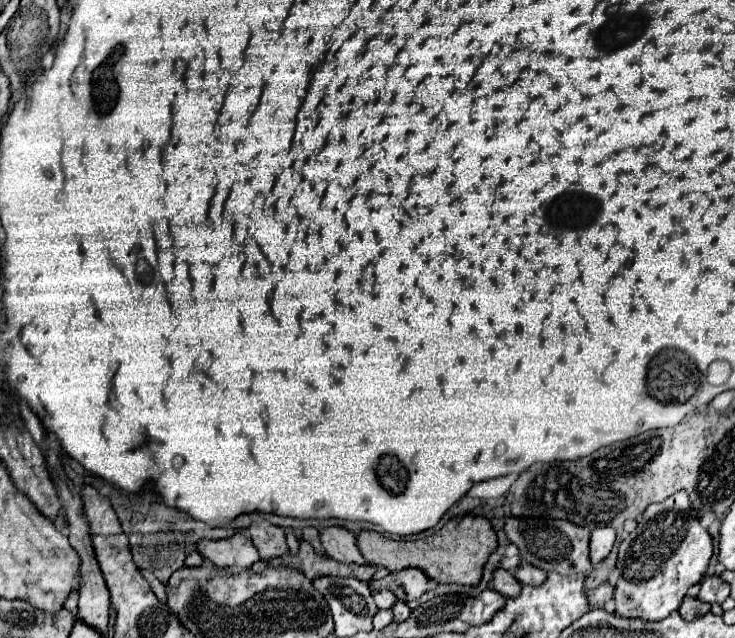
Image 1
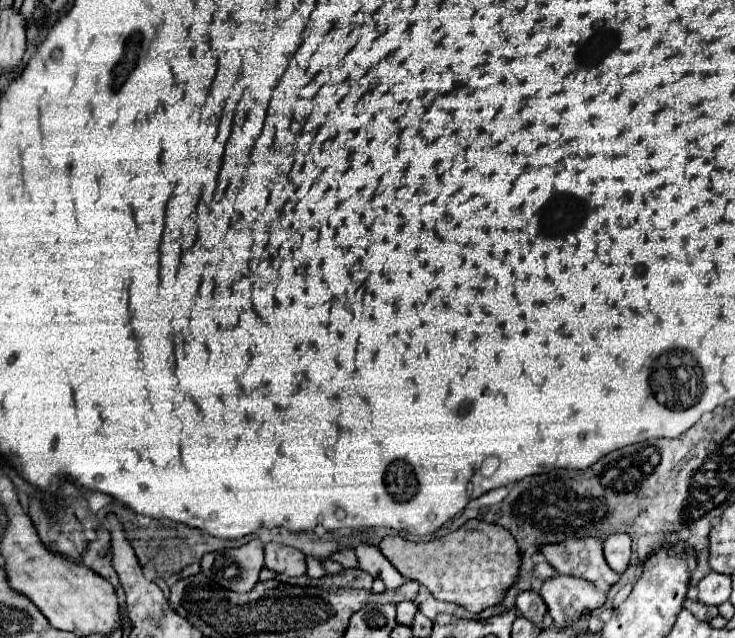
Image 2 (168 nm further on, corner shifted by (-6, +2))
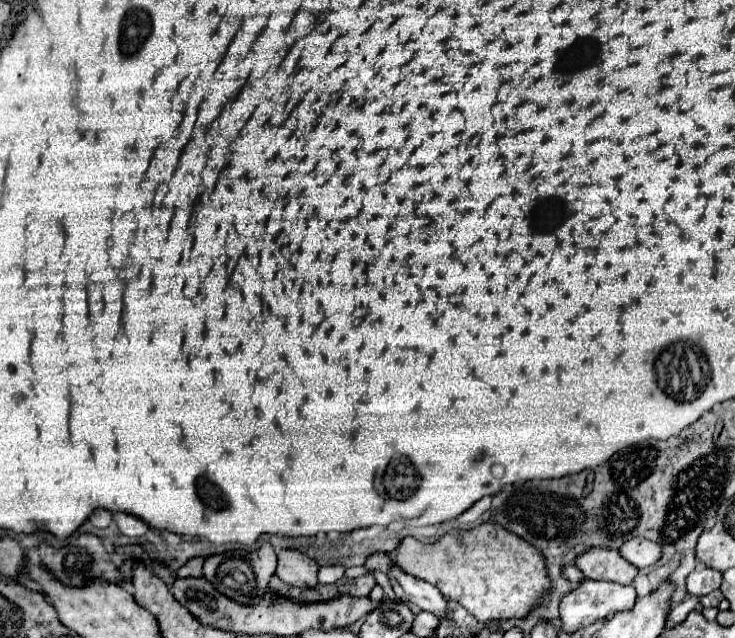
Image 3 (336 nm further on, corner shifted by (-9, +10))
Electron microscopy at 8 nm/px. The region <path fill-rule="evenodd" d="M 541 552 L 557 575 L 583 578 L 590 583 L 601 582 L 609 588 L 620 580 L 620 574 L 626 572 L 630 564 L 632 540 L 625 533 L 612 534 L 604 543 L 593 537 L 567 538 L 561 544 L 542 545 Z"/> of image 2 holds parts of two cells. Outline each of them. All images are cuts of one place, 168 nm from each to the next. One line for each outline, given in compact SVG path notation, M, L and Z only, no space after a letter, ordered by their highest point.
M625 533L612 534L604 541L603 551L606 563L611 570L622 574L626 572L632 556L631 537Z
M593 537L567 538L561 544L542 545L541 552L557 575L583 578L590 583L601 582L606 588L620 580L604 557L603 542Z

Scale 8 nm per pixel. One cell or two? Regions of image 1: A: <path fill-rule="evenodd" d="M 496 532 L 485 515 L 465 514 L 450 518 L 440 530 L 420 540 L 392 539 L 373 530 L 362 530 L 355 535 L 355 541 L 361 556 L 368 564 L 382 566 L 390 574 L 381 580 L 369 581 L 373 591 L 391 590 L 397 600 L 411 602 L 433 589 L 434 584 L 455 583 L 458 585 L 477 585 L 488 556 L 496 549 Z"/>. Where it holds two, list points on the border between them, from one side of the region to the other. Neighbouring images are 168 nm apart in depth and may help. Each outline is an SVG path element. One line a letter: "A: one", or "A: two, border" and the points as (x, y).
A: two, border (390, 572), (401, 570), (404, 567), (419, 567), (434, 583)

